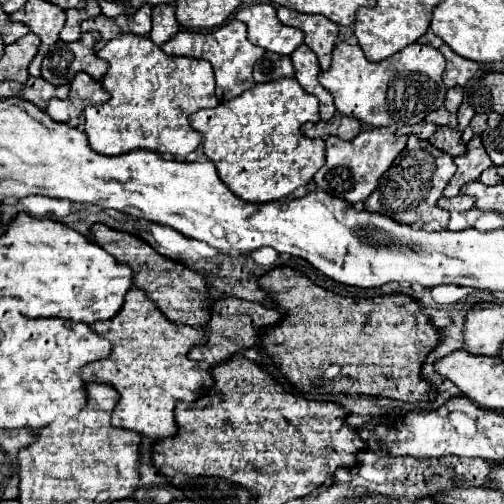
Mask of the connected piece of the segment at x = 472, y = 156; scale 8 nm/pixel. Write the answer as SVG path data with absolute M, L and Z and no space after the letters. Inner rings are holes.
M474 136L466 144L466 154L460 156L460 158L454 158L454 164L458 166L458 170L456 170L456 174L450 178L450 182L444 188L444 196L446 198L458 196L462 184L478 180L482 170L492 166L492 162L490 162L490 158L488 158L482 142L480 142L480 136Z

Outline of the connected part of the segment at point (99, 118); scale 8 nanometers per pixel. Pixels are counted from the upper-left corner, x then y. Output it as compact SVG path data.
M132 34L112 38L98 50L98 56L110 64L102 78L102 86L110 92L110 100L84 110L86 134L92 150L116 156L142 148L184 158L198 148L202 134L190 128L188 116L196 110L218 106L214 72L206 60L168 56L160 46L152 44L150 38Z

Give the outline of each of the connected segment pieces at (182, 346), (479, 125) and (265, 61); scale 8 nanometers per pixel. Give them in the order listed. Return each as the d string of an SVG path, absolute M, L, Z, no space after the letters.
M138 288L126 292L124 304L112 320L92 322L90 328L112 342L112 352L102 360L86 364L80 376L86 382L104 382L116 388L120 400L112 410L112 424L154 440L172 436L176 432L176 400L194 402L212 386L210 372L186 356L188 348L204 342L204 330L170 322Z
M476 114L476 116L472 118L472 122L468 124L468 128L462 132L462 140L468 142L474 134L482 134L484 128L486 128L486 116L484 116L484 114Z
M264 52L264 56L254 64L256 82L272 82L284 76L294 76L294 66L292 66L290 56Z

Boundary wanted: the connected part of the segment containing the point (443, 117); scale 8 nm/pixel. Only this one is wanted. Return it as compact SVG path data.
M438 108L436 112L428 114L428 116L426 116L426 122L432 122L432 124L436 124L436 126L448 126L448 128L456 128L456 124L458 124L456 116L450 114L446 108Z

